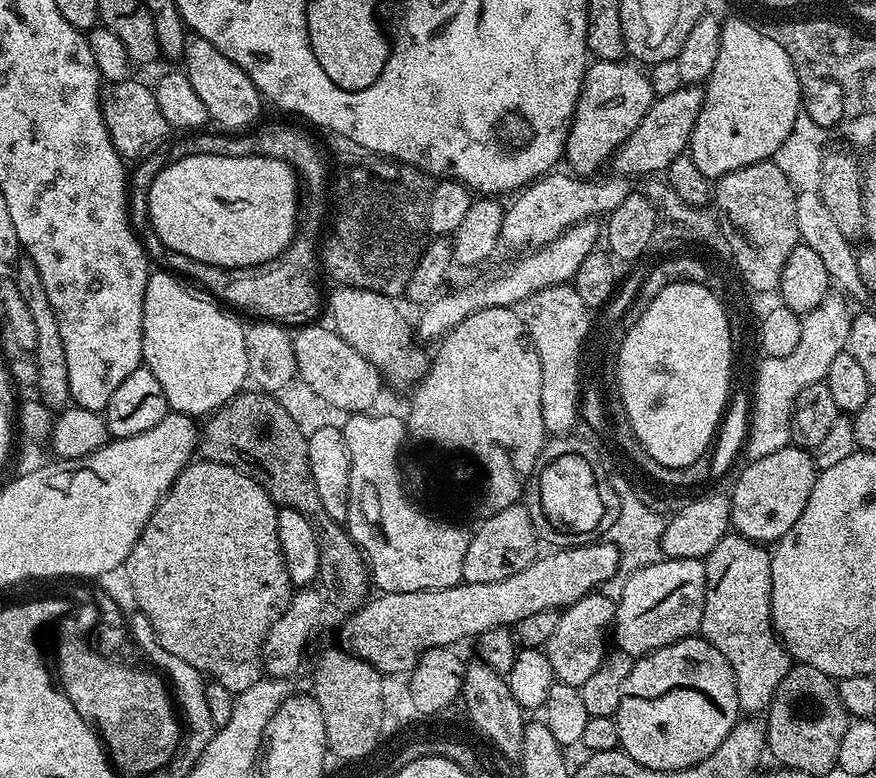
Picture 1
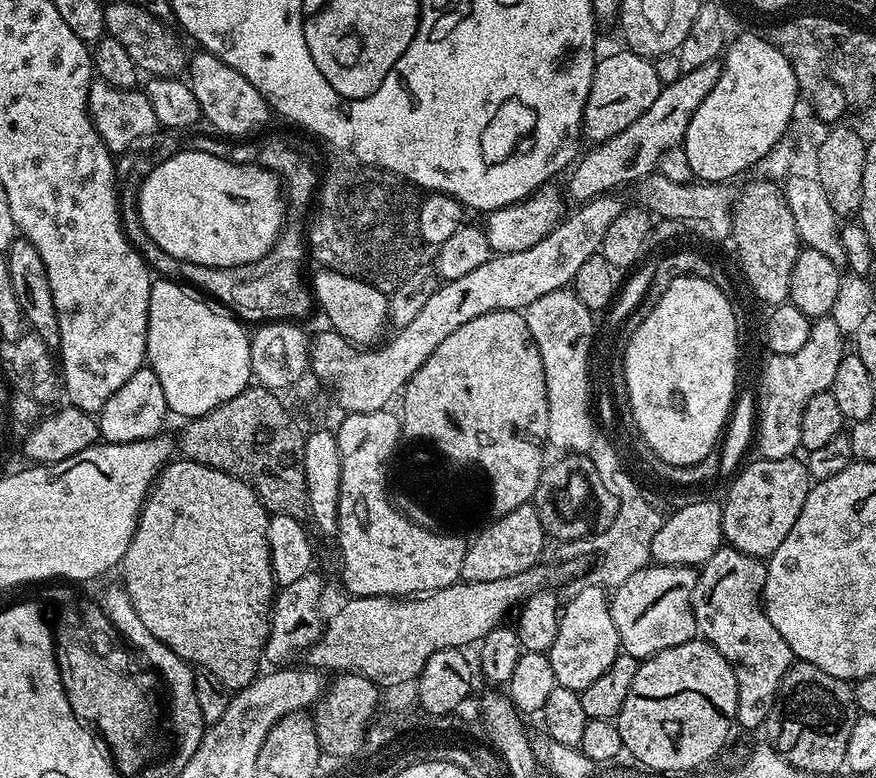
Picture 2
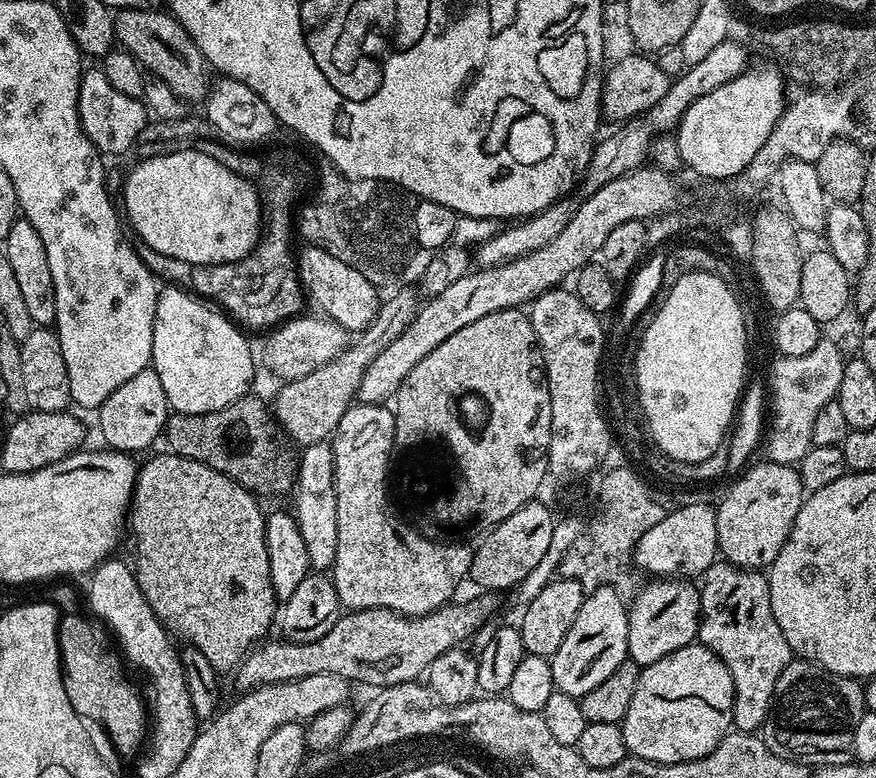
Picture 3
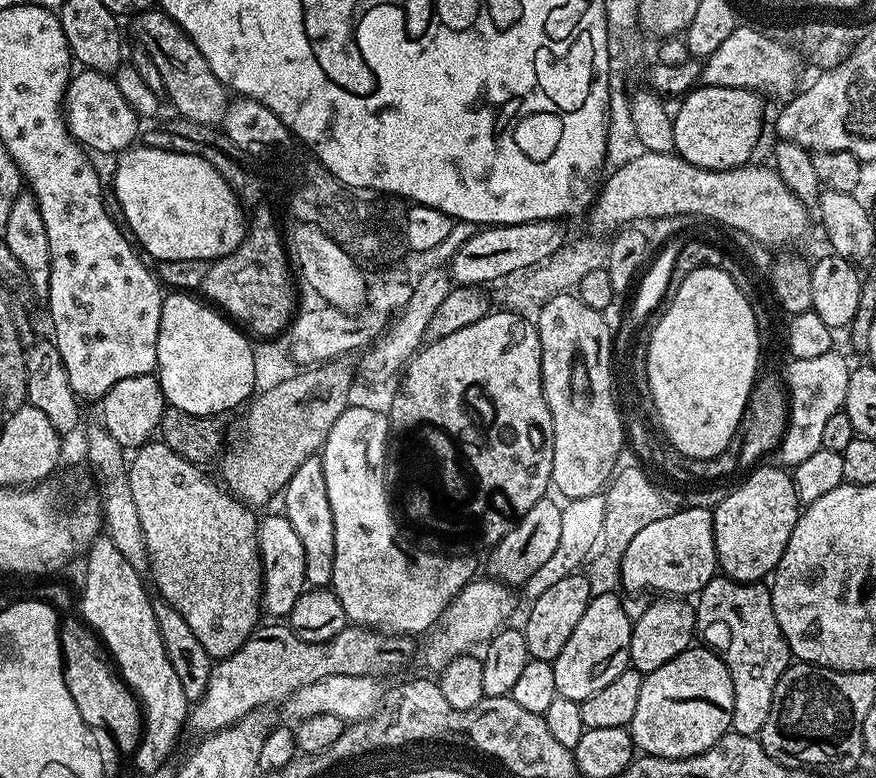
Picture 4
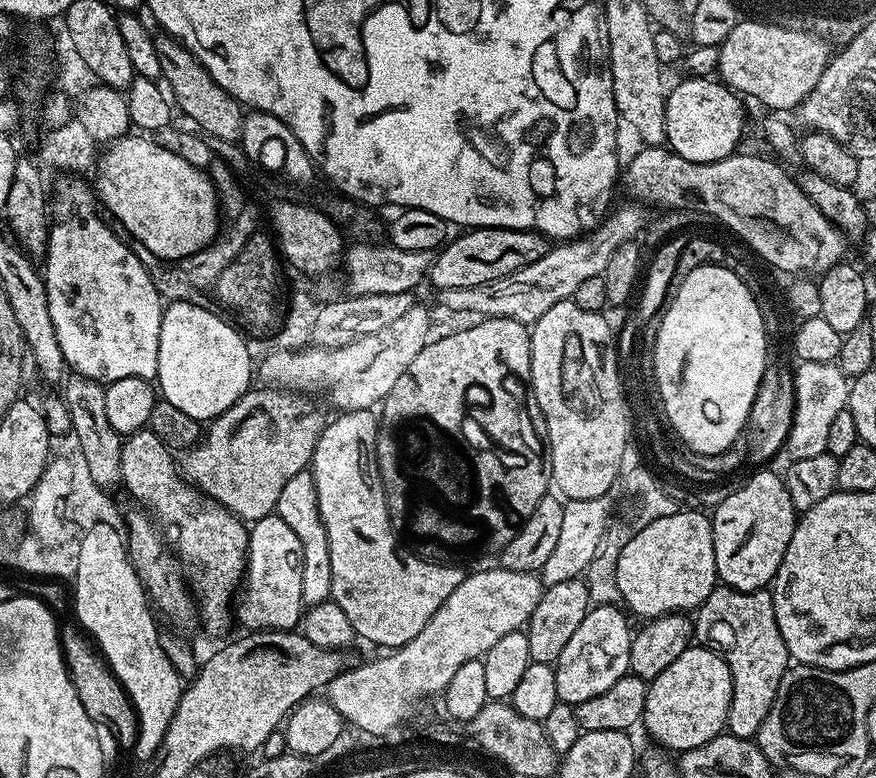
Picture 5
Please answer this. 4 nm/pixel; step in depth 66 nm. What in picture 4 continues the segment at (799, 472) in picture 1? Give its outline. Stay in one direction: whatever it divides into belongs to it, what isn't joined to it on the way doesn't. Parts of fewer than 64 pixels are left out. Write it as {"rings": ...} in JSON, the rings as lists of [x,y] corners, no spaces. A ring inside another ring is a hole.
{"rings":[[[778,466],[773,472],[756,472],[752,479],[746,480],[744,488],[736,491],[736,496],[728,499],[728,504],[723,504],[719,510],[712,513],[714,546],[719,571],[743,584],[755,584],[771,577],[782,558],[782,550],[786,550],[786,542],[790,542],[790,534],[794,534],[794,526],[801,511],[802,505],[794,490],[792,477],[783,467]]]}

